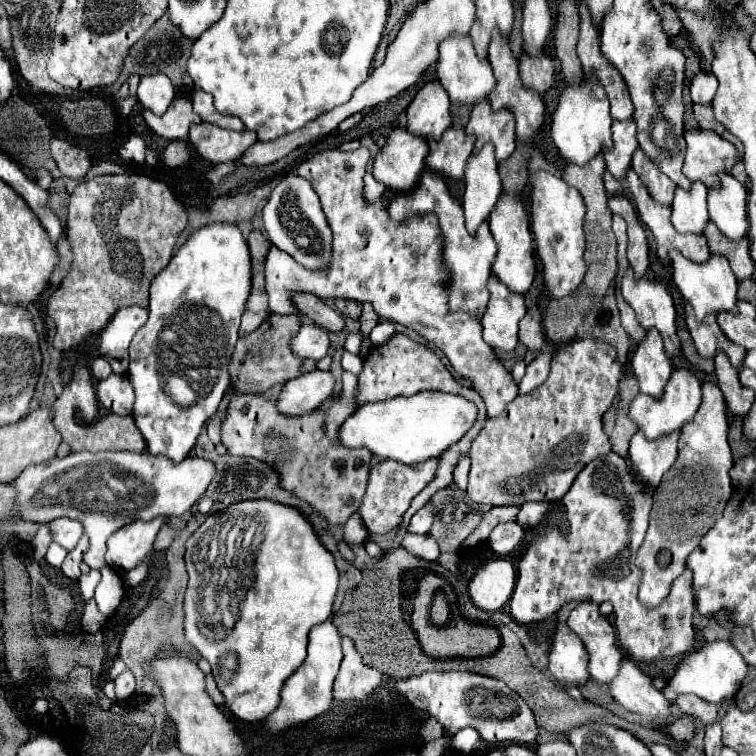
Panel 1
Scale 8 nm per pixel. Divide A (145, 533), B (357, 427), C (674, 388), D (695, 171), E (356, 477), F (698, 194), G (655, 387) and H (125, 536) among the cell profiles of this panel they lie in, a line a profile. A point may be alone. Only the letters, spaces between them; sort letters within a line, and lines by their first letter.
A H
B
C
D
E
F
G

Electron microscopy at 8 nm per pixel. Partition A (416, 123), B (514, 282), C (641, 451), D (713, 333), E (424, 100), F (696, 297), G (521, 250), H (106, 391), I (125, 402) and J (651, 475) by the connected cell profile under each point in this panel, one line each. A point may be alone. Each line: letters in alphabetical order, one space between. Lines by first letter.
A E
B G
C J
D
F
H I

